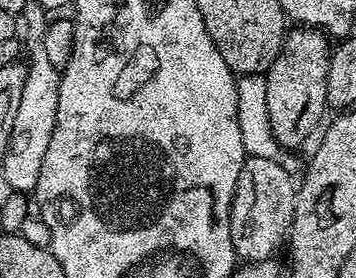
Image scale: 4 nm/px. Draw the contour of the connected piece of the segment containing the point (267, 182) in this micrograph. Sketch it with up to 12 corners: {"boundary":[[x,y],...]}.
{"boundary":[[246,155],[231,202],[238,257],[276,257],[293,227],[294,177]]}

